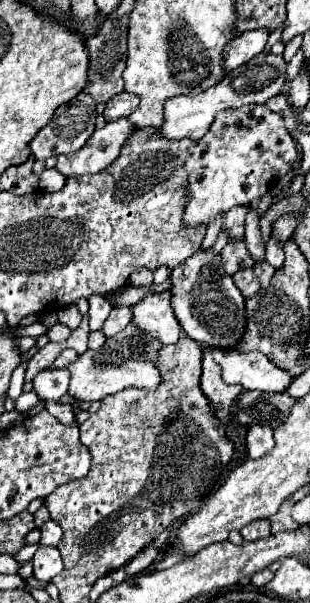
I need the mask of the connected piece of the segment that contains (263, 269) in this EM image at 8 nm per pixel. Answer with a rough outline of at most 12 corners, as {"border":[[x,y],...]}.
{"border":[[267,262],[257,264],[255,276],[259,278],[261,288],[271,284],[275,274],[273,266]]}

